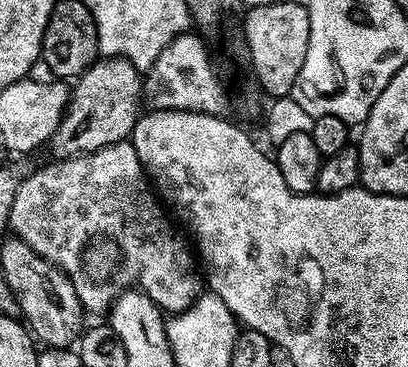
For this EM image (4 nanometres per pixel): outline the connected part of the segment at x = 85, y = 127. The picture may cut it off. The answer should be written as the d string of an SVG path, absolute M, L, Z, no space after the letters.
M99 58L97 63L91 65L85 73L79 75L72 87L70 103L66 107L66 114L56 133L51 137L48 147L54 150L53 158L70 159L73 155L91 155L93 151L104 149L113 143L121 143L129 140L134 133L134 126L140 114L138 102L144 99L144 79L126 59Z

